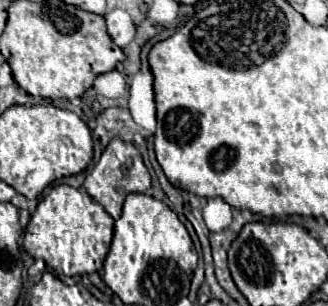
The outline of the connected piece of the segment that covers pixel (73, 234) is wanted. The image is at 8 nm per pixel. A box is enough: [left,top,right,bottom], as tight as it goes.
[23,184,113,276]

